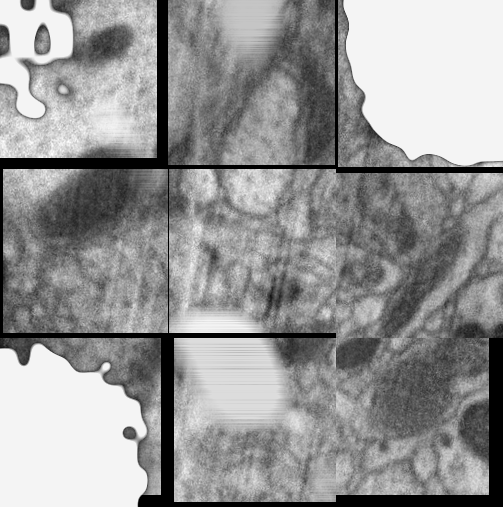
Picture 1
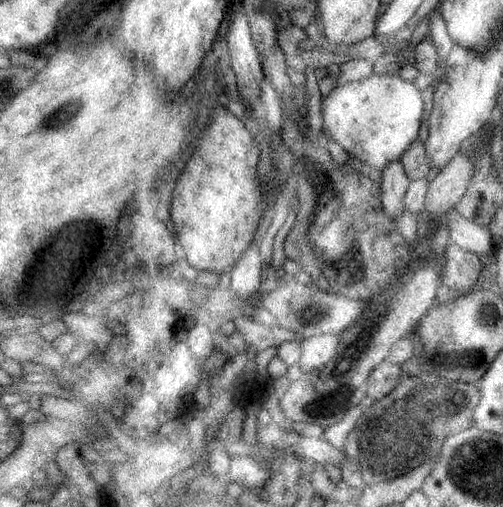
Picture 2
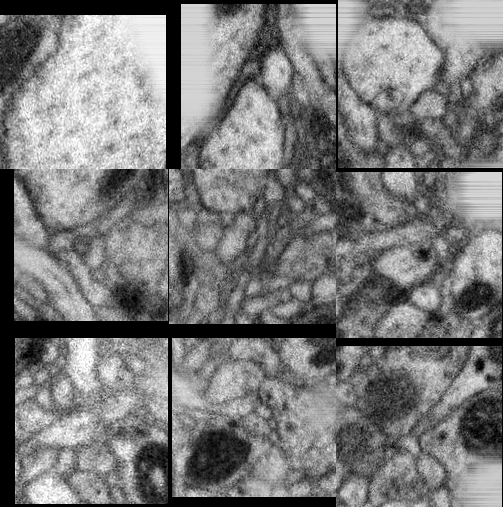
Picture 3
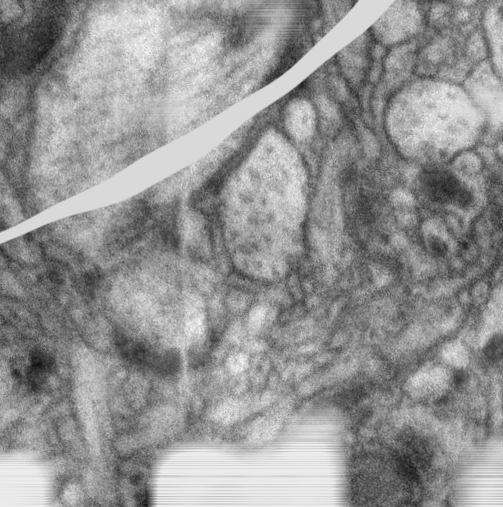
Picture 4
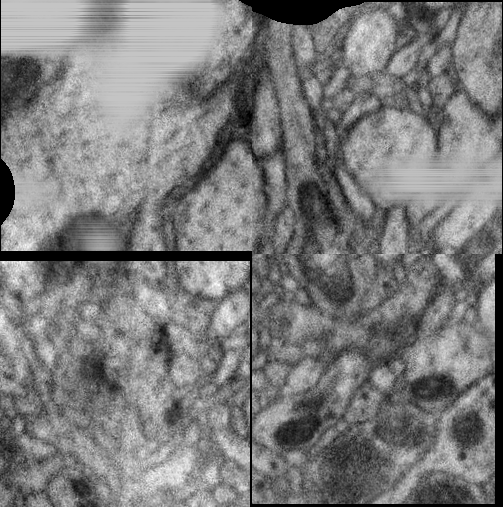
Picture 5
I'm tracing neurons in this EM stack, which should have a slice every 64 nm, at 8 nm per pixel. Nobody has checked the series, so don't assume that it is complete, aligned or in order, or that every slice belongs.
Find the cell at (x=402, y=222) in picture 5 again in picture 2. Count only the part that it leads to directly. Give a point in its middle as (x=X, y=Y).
(x=396, y=181)

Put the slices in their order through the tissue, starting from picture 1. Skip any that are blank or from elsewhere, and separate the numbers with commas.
1, 2, 5, 3, 4

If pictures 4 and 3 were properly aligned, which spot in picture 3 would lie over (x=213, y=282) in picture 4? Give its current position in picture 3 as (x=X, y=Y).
(x=185, y=222)

